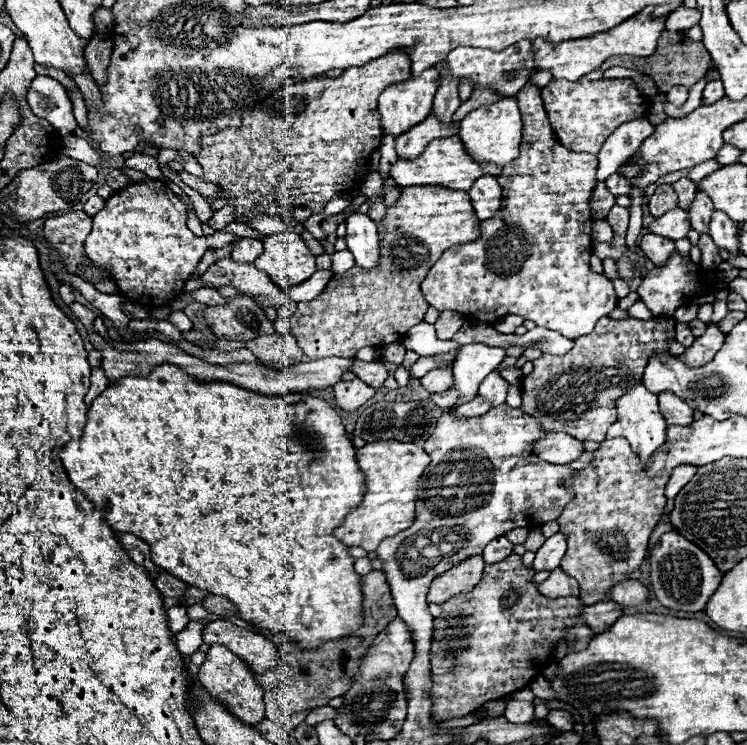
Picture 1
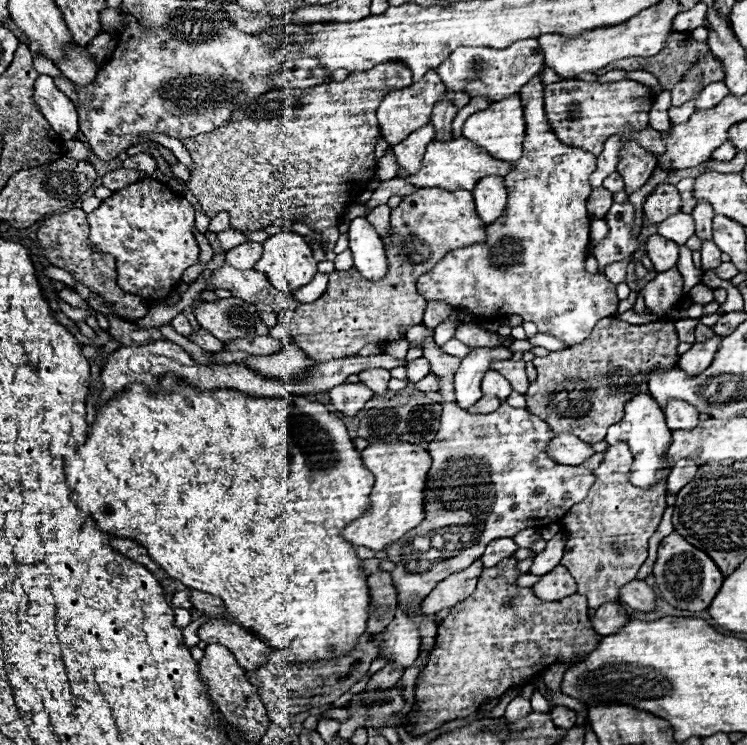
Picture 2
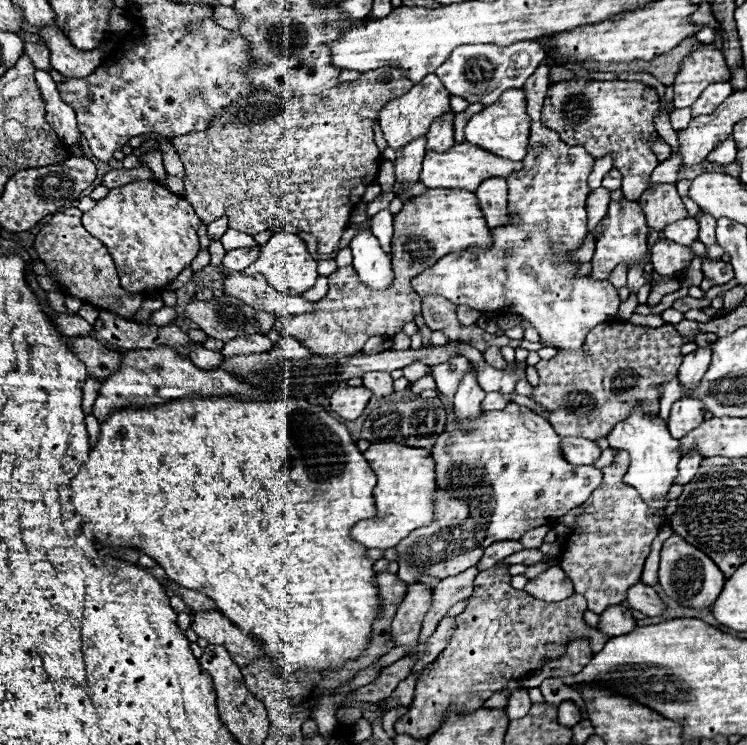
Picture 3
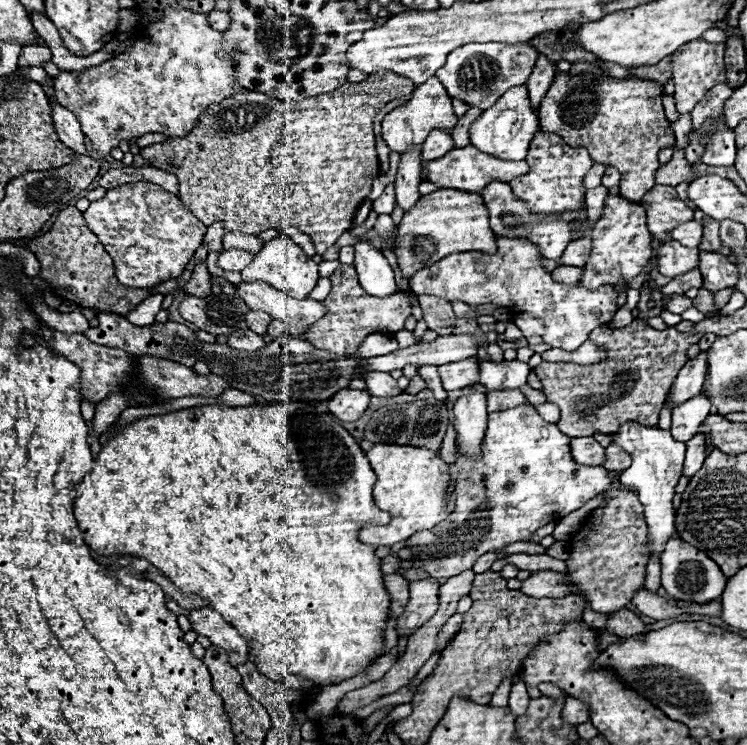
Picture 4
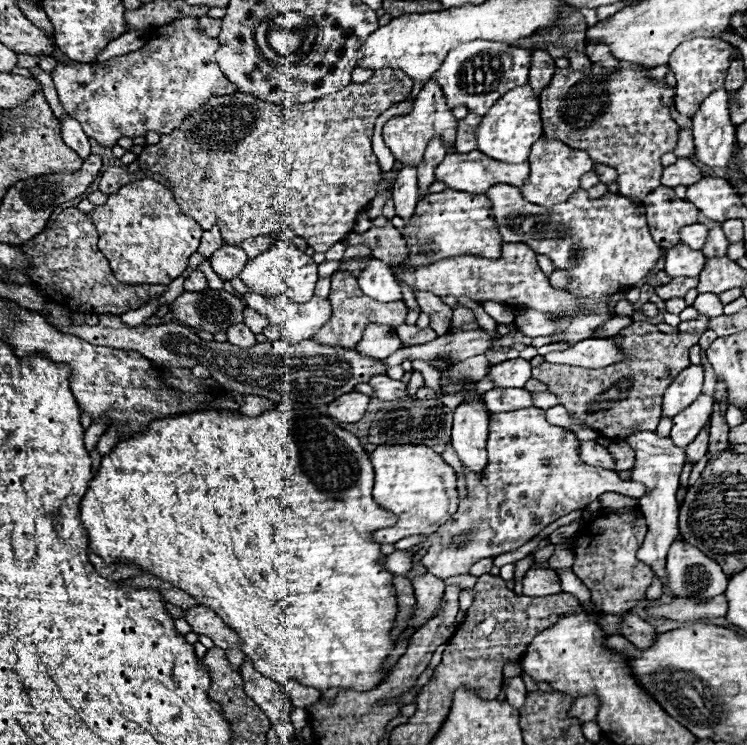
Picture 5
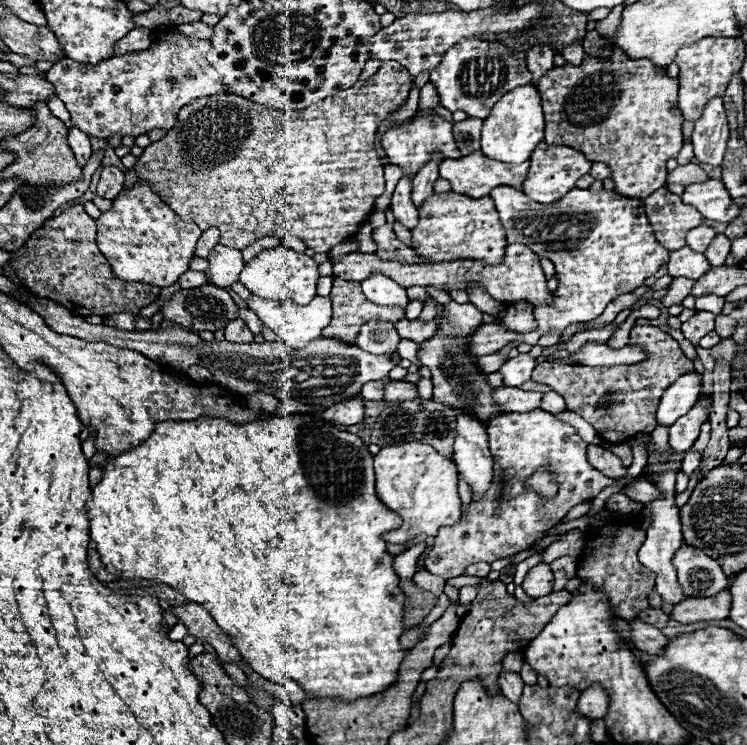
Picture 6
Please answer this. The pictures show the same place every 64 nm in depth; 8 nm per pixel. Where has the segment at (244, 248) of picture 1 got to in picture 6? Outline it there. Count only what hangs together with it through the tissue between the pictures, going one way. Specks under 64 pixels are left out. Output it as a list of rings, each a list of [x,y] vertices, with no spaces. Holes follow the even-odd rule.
[[[218,246],[208,256],[210,272],[208,282],[218,288],[228,288],[238,280],[238,274],[244,268],[242,250],[230,248],[230,246]]]

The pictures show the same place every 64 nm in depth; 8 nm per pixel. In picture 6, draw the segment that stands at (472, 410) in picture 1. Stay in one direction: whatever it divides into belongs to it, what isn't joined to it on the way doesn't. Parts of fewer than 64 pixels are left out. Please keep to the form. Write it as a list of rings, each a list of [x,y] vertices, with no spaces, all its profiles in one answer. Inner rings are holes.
[[[500,386],[492,392],[492,400],[498,406],[498,410],[504,410],[504,412],[530,412],[534,408],[540,408],[542,394]]]

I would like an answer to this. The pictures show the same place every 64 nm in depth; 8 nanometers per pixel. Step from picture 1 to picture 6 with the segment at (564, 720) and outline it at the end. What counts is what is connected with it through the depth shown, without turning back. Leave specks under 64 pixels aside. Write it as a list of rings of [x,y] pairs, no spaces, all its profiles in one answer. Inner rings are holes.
[[[594,684],[588,690],[584,690],[580,694],[580,700],[578,700],[578,706],[576,706],[576,710],[582,716],[588,716],[590,720],[602,718],[606,708],[608,708],[608,694],[604,692],[604,688],[600,684]]]

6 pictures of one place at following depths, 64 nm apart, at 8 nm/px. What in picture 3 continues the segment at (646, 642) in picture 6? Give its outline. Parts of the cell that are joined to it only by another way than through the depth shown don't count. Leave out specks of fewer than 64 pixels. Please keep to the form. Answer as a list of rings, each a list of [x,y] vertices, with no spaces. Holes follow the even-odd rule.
[[[610,606],[600,614],[598,630],[608,636],[620,636],[630,632],[636,626],[636,620],[632,618],[630,610],[626,606]]]

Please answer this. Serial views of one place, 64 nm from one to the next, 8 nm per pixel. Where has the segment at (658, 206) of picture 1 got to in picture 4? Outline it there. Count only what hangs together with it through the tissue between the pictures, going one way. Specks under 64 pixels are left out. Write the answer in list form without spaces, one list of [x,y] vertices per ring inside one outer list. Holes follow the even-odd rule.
[[[656,184],[654,188],[650,188],[644,194],[640,204],[646,208],[650,232],[660,242],[670,240],[668,232],[676,224],[682,224],[682,222],[688,222],[688,220],[694,218],[694,212],[686,206],[684,200],[678,198],[678,194],[676,194],[676,190],[672,186]]]

